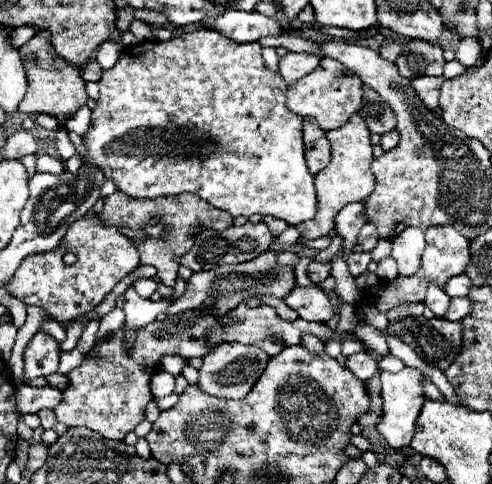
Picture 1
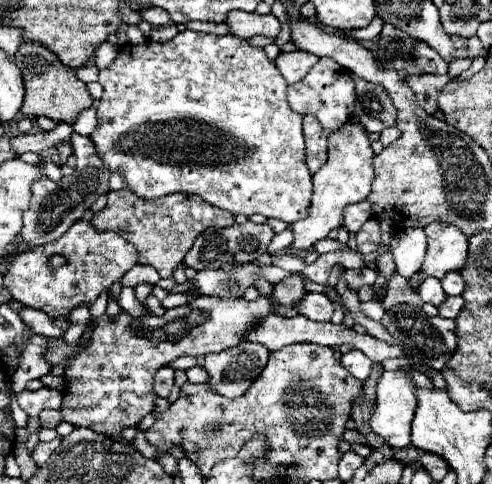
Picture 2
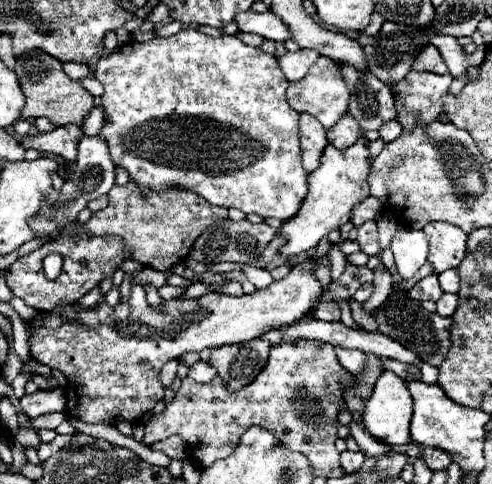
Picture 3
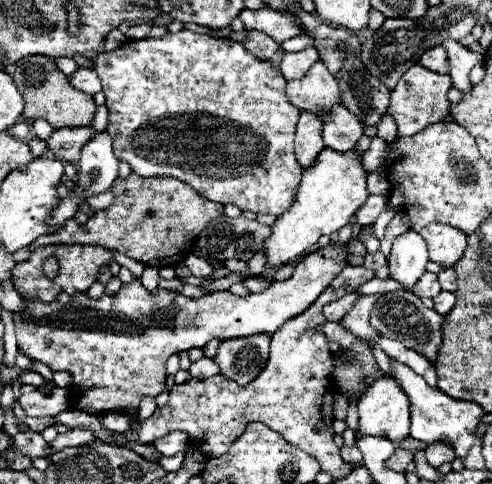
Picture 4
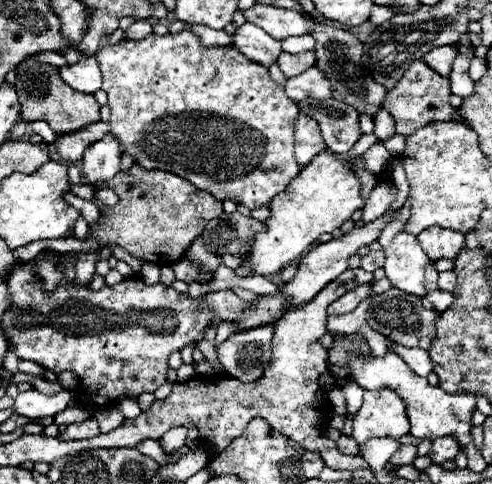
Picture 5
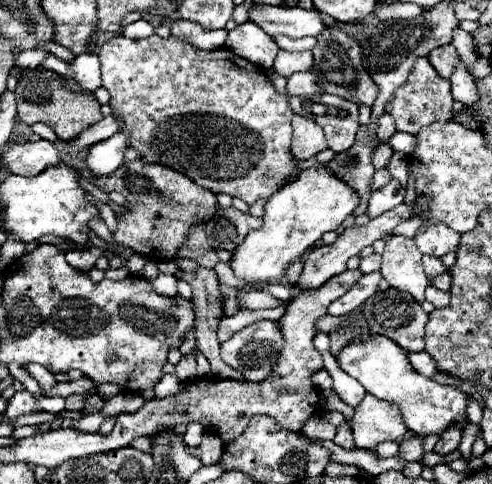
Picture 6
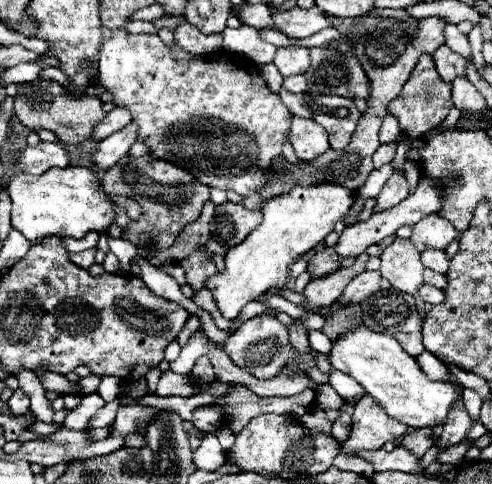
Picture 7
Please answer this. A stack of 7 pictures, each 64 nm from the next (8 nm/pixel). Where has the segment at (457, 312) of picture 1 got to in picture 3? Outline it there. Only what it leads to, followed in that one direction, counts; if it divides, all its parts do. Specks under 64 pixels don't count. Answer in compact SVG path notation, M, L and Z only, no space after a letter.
M442 294L442 298L436 300L436 308L438 308L436 312L440 316L452 316L456 306L458 306L458 296L456 294Z

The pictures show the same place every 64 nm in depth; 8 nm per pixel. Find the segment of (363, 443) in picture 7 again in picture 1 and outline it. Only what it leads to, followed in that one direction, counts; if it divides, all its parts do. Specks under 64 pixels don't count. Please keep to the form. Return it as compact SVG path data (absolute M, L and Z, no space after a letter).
M404 368L398 374L382 372L382 414L376 424L376 430L388 440L392 448L408 448L416 428L416 416L420 414L424 402L424 390L420 386L422 372L414 368Z

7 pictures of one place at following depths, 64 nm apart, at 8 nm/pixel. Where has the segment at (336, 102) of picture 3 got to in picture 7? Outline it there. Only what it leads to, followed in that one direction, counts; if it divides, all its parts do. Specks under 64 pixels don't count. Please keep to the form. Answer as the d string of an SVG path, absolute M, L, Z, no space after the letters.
M300 74L298 76L288 76L288 78L284 78L282 88L286 88L288 92L294 92L294 94L300 94L300 92L306 92L308 90L308 82Z

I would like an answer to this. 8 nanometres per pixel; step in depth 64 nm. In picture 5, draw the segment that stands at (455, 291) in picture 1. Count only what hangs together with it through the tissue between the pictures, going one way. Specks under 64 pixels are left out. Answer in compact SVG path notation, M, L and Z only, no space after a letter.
M440 272L440 276L438 276L438 288L452 292L454 286L456 286L456 276L454 276L454 272Z

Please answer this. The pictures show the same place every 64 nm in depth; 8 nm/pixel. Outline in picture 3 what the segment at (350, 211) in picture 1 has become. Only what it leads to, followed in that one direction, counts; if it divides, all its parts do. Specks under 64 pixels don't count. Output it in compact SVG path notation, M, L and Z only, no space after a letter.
M366 198L364 202L360 202L360 204L356 204L356 208L354 208L354 212L352 212L352 222L354 222L354 226L358 228L360 224L364 224L366 220L376 220L378 216L380 216L380 212L382 212L382 204L380 204L380 200L376 200L376 198Z

